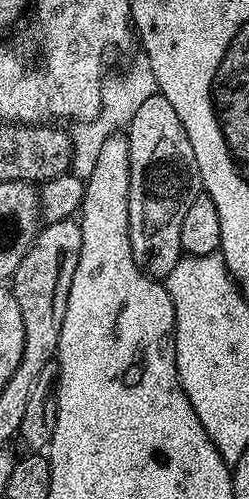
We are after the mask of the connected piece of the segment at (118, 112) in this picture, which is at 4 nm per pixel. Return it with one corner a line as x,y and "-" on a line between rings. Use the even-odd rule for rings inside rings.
144,61
129,67
121,74
108,75
101,83
101,108
95,124
84,123
78,127
79,133
74,133
74,153
70,171
82,180
89,178
97,159
97,149
102,141
121,127
128,127
140,105
158,92
154,73

